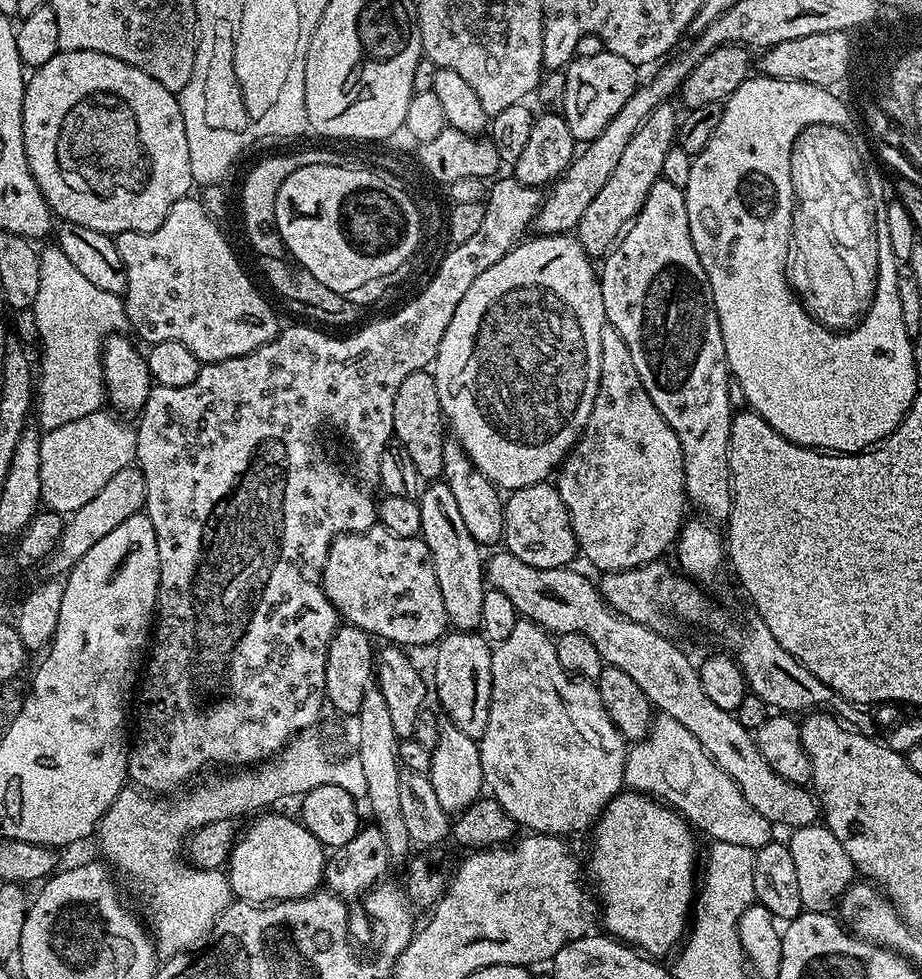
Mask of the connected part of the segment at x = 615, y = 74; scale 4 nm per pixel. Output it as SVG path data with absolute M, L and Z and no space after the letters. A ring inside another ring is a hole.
M610 51L594 54L594 58L576 56L565 71L565 104L562 109L564 121L570 126L570 134L577 142L587 142L598 138L602 130L622 110L626 98L638 83L637 65L626 62L626 58L618 58L618 54Z

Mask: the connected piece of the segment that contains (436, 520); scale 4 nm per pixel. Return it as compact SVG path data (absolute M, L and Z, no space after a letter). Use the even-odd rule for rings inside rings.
M447 482L429 483L419 493L418 503L422 514L419 537L430 550L430 558L434 562L434 578L438 578L438 590L442 590L442 603L446 606L448 623L458 632L479 629L482 598L486 591L486 560L483 555L480 557L481 545L470 538L470 530L466 530L462 522L458 502L454 494L450 494Z

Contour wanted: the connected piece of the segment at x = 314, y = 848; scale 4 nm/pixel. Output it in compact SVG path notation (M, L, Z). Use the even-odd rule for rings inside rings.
M268 810L257 815L256 820L248 829L243 829L236 845L228 856L226 875L228 885L232 887L232 894L236 900L244 900L248 904L271 904L277 900L297 900L306 898L311 892L321 887L324 878L324 861L326 849L323 844L306 830L306 826L299 819L279 816L276 810Z

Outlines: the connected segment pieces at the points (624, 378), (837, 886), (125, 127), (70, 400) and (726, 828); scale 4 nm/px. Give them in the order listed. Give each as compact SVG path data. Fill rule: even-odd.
M611 326L602 330L600 389L594 398L590 418L576 445L560 465L554 483L570 514L579 555L600 568L601 573L625 572L627 568L638 568L661 559L665 555L663 552L675 545L686 519L684 459L678 434L670 430L666 418L658 414L658 406L650 402L650 394L646 394L642 378L638 378L638 370L634 367L634 357L626 342L622 342L622 334Z
M823 822L797 828L789 836L792 837L787 837L786 843L794 862L795 876L798 877L803 911L831 913L839 905L844 891L858 876L856 867L850 862L850 854L846 854L842 842L834 838Z
M90 50L77 52L57 52L50 62L35 69L27 77L24 85L24 105L22 106L22 134L26 146L26 158L48 207L61 221L78 223L79 226L90 226L90 230L98 230L110 237L121 236L124 232L153 232L166 222L166 214L174 206L174 202L185 199L194 188L192 171L190 170L190 146L186 146L186 126L182 118L182 110L177 93L166 90L162 82L150 78L142 70L114 58L110 54L98 54Z
M52 244L50 248L43 249L40 255L40 286L31 308L36 318L38 344L42 346L42 362L40 366L38 364L36 386L36 416L38 412L39 427L43 431L74 420L80 421L80 440L68 440L68 464L52 464L52 468L56 468L56 484L52 484L51 511L71 514L94 498L92 488L60 488L60 480L68 484L68 480L72 480L72 472L76 472L76 480L80 480L80 476L88 476L88 472L100 472L100 476L96 476L96 488L102 490L102 486L106 486L106 482L110 482L110 478L114 478L120 468L129 467L136 459L136 434L131 427L119 428L111 416L113 413L108 410L99 410L84 417L84 382L98 382L98 371L103 369L103 343L109 336L127 331L130 325L123 297L101 290L94 282L87 281L57 245Z
M657 715L648 733L628 748L624 782L631 791L642 792L675 808L697 833L705 832L709 841L734 842L757 850L774 840L774 825L742 798L734 778L702 750L702 742L682 722L669 716Z

